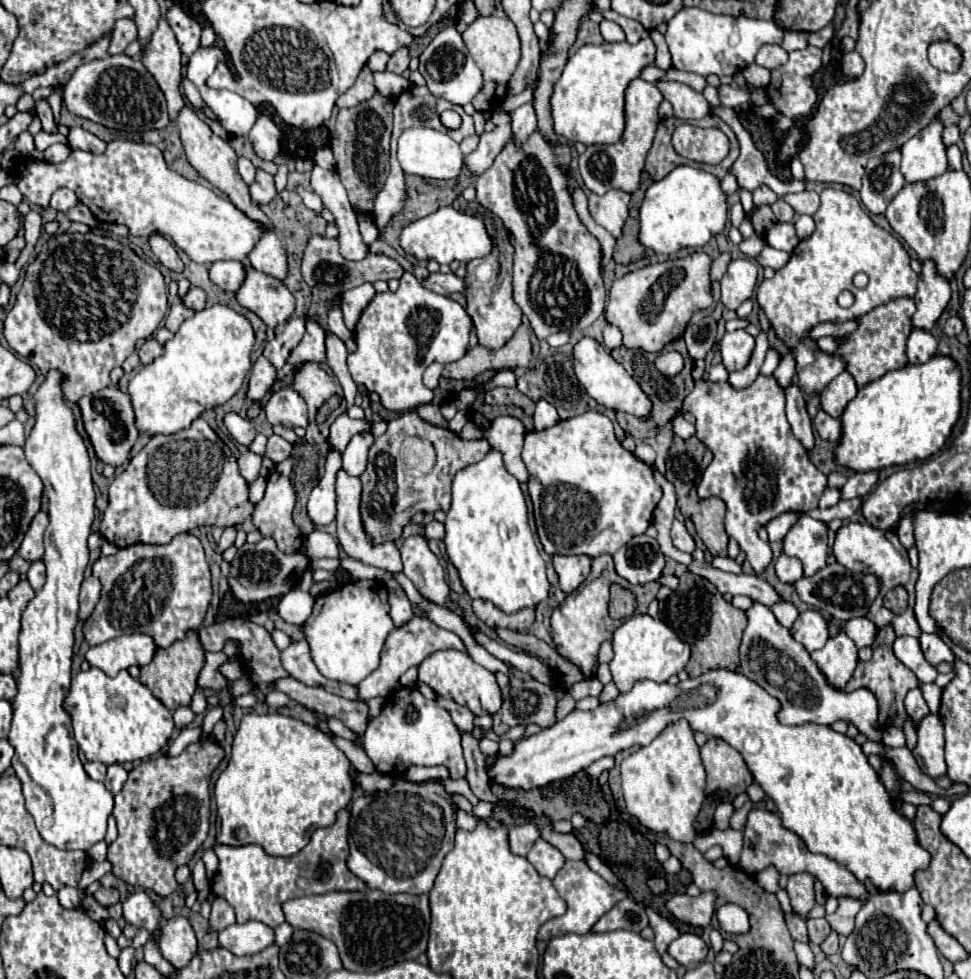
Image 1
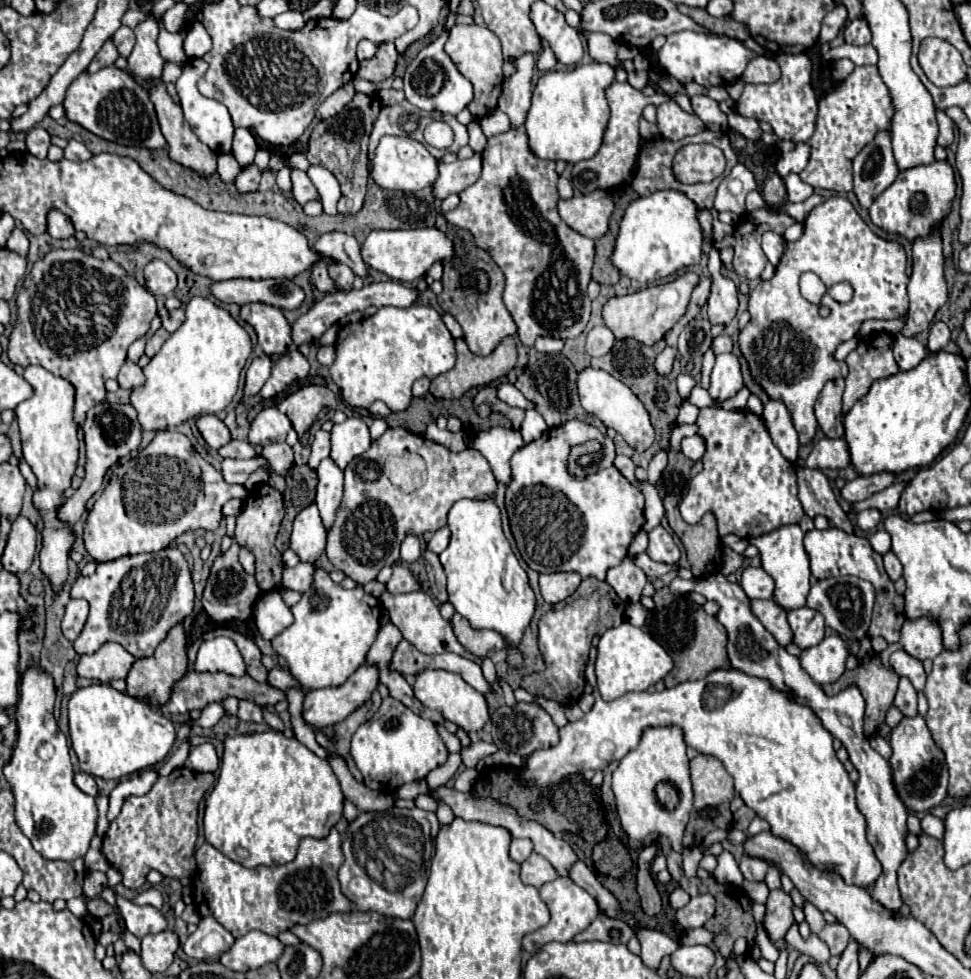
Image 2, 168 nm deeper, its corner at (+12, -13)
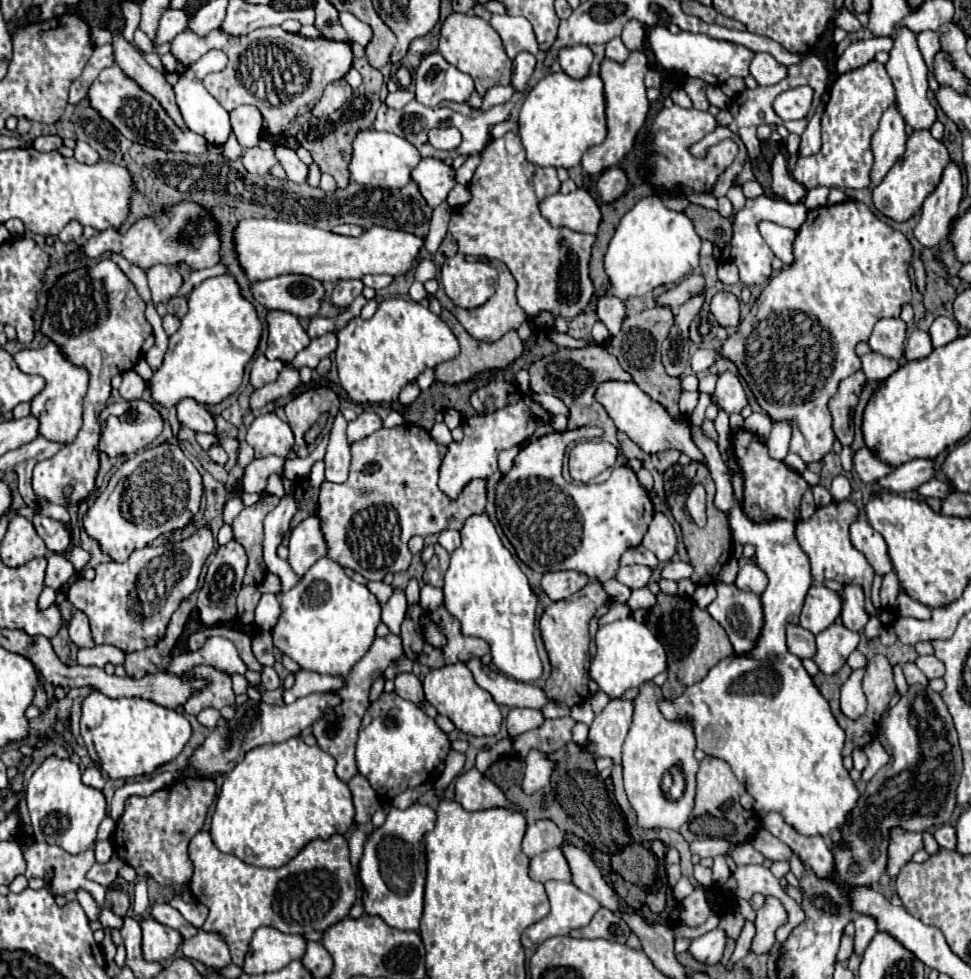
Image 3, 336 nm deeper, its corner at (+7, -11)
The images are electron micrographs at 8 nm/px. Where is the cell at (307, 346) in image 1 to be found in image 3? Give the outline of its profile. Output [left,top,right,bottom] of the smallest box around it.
[251,364,301,408]

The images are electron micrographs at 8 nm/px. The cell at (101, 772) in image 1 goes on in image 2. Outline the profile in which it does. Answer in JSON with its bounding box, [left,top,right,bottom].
[74,772,98,796]

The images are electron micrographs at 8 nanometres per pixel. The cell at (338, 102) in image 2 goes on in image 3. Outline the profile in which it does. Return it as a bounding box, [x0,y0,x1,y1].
[313,80,353,118]

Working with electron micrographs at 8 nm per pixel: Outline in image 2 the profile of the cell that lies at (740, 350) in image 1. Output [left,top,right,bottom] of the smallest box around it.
[710,354,742,400]

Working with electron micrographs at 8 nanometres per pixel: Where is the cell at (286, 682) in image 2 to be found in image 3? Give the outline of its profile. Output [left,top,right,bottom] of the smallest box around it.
[261,668,281,690]

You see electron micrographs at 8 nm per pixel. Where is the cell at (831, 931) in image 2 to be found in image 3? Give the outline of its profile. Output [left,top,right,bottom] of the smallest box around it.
[837,934,853,962]

